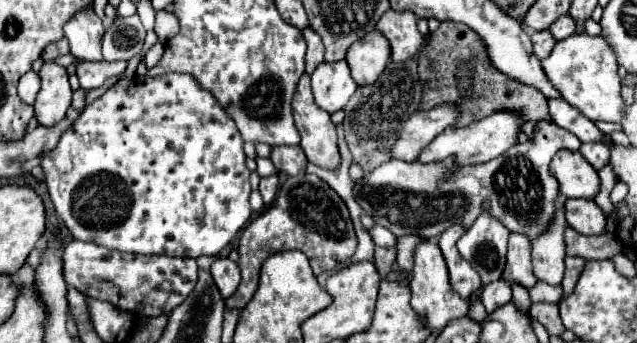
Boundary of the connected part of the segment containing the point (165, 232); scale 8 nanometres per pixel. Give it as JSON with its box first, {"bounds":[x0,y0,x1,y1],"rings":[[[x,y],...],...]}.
{"bounds":[41,73,251,257],"rings":[[[169,73],[161,77],[149,77],[149,75],[133,75],[129,79],[117,81],[103,97],[99,97],[93,105],[85,107],[81,113],[81,119],[73,123],[73,127],[61,135],[55,149],[41,155],[41,167],[45,173],[45,183],[49,189],[49,197],[57,209],[57,215],[67,223],[67,229],[75,239],[91,241],[109,249],[117,249],[123,253],[141,253],[141,255],[177,255],[177,257],[201,257],[201,255],[217,255],[221,249],[225,249],[235,235],[247,225],[251,217],[251,205],[249,205],[249,169],[245,165],[245,153],[243,153],[243,139],[235,127],[235,123],[225,115],[223,107],[209,95],[209,91],[201,91],[197,83],[193,83],[191,75],[185,73]]]}

